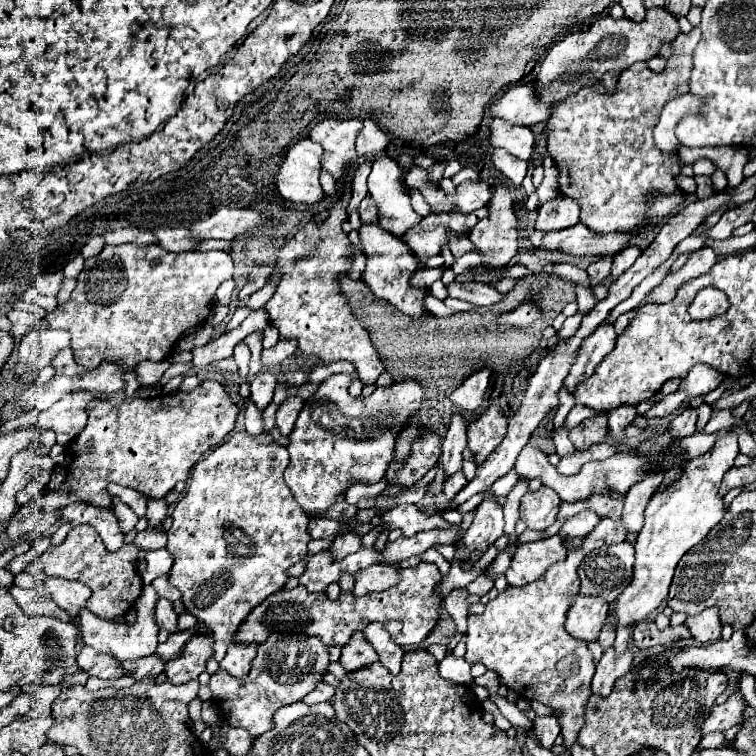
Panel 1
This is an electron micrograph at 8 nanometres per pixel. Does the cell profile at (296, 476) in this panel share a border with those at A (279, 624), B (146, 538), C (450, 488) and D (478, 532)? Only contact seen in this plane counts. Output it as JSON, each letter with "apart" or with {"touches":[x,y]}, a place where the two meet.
{"A":"apart","B":"apart","C":"apart","D":"apart"}

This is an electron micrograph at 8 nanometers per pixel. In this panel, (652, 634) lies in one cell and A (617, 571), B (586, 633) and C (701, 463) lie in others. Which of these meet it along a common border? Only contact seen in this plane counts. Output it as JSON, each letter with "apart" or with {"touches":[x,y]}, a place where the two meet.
{"A":"apart","B":"apart","C":{"touches":[639,621]}}

